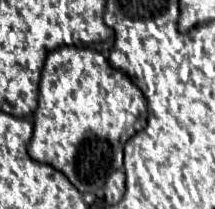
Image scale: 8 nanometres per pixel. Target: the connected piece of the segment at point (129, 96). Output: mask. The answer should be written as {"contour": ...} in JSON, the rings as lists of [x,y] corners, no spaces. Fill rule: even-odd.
{"contour":[[[62,46],[48,54],[42,80],[38,108],[34,112],[34,134],[28,144],[28,154],[40,164],[48,164],[60,170],[78,192],[96,192],[104,186],[108,174],[122,168],[122,152],[128,138],[144,130],[148,118],[148,104],[138,86],[118,70],[114,70],[108,60],[92,48]]]}

